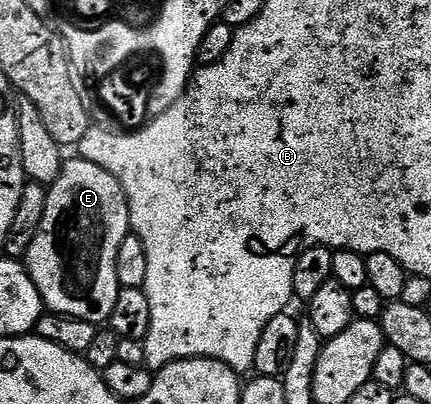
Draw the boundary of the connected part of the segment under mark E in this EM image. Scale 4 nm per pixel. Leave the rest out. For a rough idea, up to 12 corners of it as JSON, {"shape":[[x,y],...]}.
{"shape":[[73,156],[28,275],[51,313],[107,323],[128,198]]}

